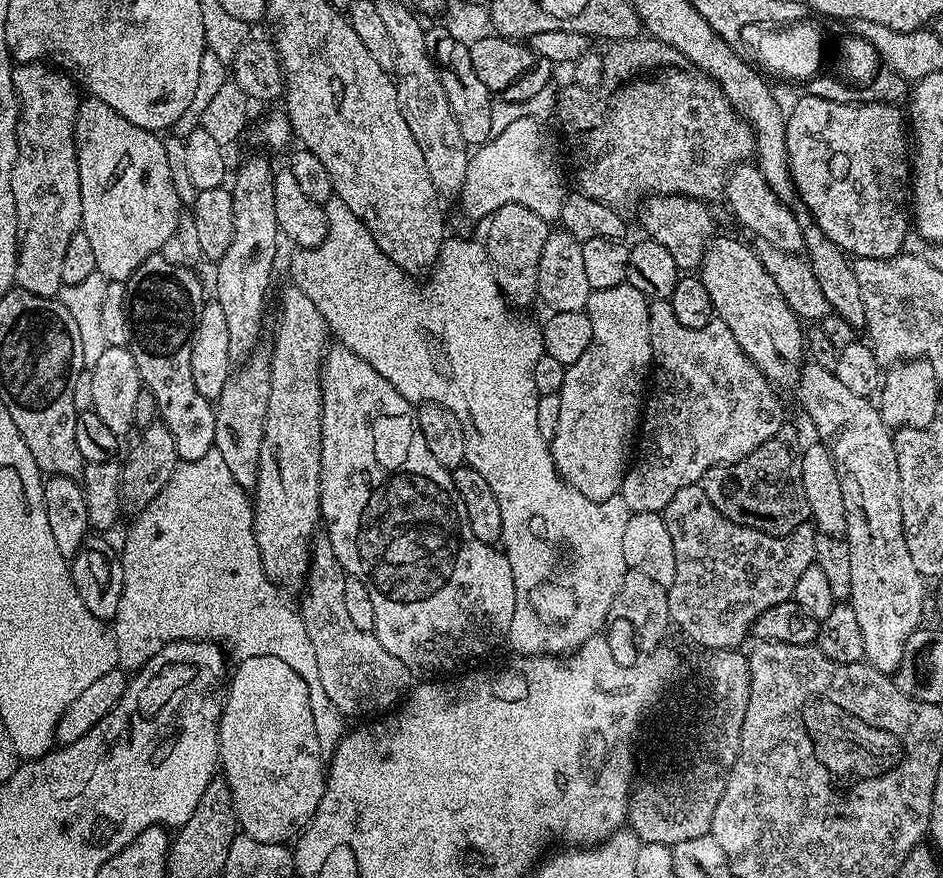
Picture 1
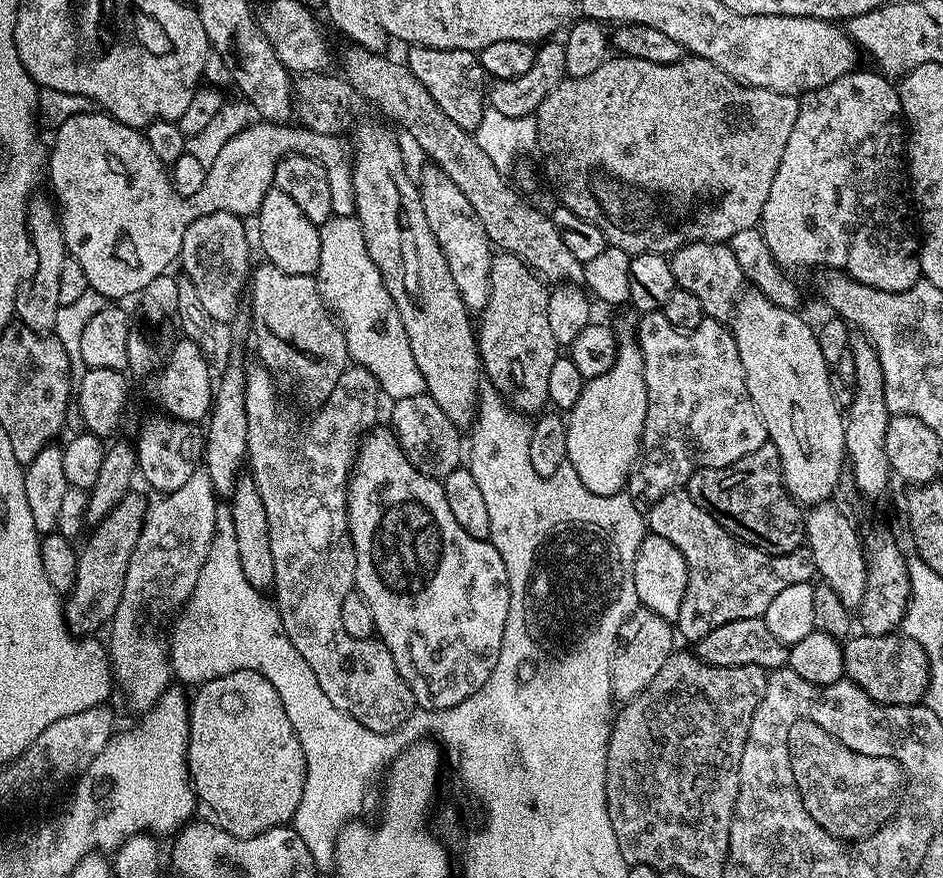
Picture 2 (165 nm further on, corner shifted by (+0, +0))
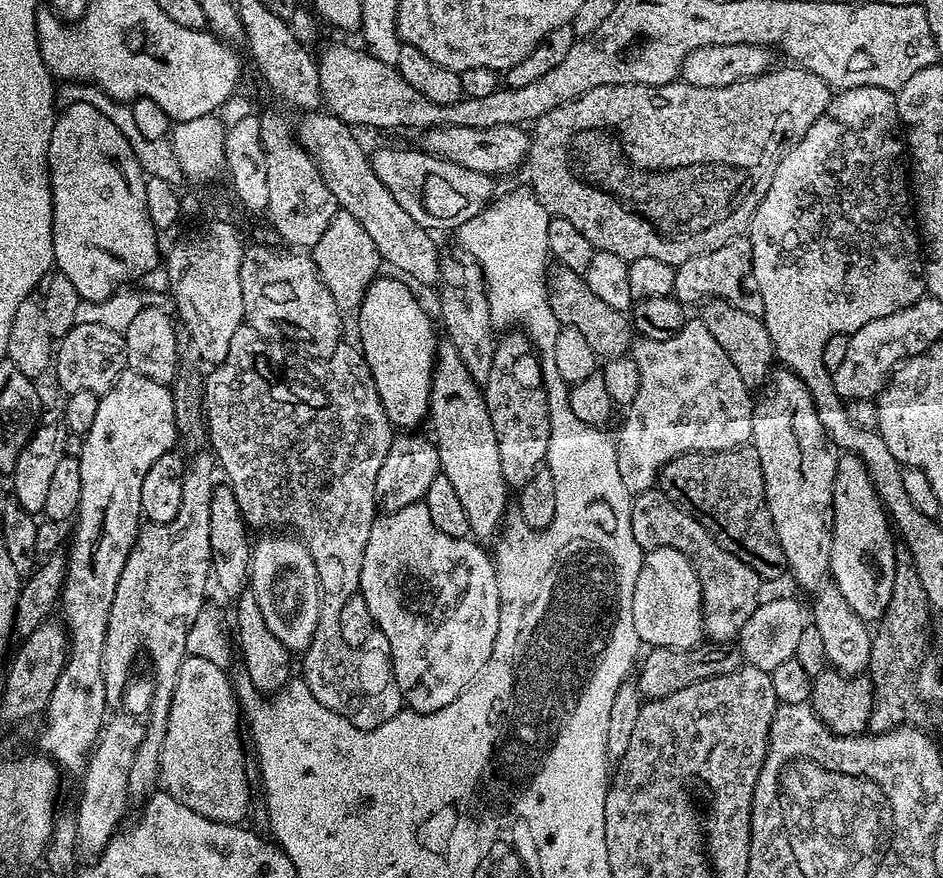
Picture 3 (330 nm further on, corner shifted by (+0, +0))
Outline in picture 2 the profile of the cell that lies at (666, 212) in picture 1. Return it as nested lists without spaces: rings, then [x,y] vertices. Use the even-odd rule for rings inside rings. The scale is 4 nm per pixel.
[[[727,243],[688,244],[685,248],[679,248],[678,251],[671,253],[670,263],[677,288],[690,290],[690,294],[694,294],[698,302],[702,302],[702,310],[707,319],[724,322],[736,311],[736,302],[741,292],[745,291],[746,281],[742,274],[742,266],[738,266],[738,258],[734,258]]]

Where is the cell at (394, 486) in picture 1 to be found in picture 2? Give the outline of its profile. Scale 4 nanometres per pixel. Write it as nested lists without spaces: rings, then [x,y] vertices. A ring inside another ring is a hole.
[[[376,426],[359,443],[359,452],[348,480],[348,520],[357,558],[355,591],[366,598],[370,614],[374,614],[375,635],[389,650],[398,674],[405,680],[406,686],[410,688],[416,700],[416,708],[425,712],[441,712],[458,706],[458,702],[482,690],[498,662],[498,654],[502,650],[502,634],[506,630],[506,614],[510,610],[506,562],[502,562],[502,554],[498,554],[498,550],[491,542],[470,538],[470,534],[466,534],[466,530],[458,526],[458,521],[450,510],[450,502],[446,502],[443,483],[437,477],[422,474],[409,462],[391,427]]]

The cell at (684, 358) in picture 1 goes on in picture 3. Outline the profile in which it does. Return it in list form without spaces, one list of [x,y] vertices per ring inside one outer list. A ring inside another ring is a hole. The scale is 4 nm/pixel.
[[[699,318],[689,319],[674,338],[637,339],[631,345],[630,355],[638,366],[638,394],[634,394],[634,402],[627,405],[625,412],[628,413],[620,424],[620,433],[614,436],[618,474],[622,474],[622,483],[628,492],[653,491],[660,478],[660,469],[682,454],[743,448],[751,441],[753,393],[742,382],[742,374],[738,374],[734,362],[726,358],[726,350],[718,346],[714,334],[706,330]]]

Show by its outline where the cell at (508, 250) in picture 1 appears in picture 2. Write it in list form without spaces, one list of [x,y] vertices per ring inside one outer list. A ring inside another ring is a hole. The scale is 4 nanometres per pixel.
[[[501,251],[493,255],[490,298],[478,320],[480,362],[483,375],[492,379],[491,387],[520,414],[539,413],[548,404],[550,370],[558,355],[546,318],[549,291],[549,285],[514,253]]]

